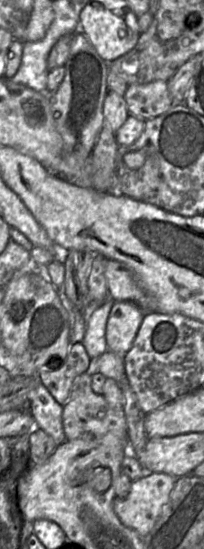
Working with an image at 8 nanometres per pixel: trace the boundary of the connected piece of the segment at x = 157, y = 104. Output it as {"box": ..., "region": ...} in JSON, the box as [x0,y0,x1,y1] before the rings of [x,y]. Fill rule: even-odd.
{"box":[123,80,175,120],"region":[[[163,80],[148,84],[131,84],[123,97],[130,115],[142,120],[158,117],[175,104],[168,82]]]}

